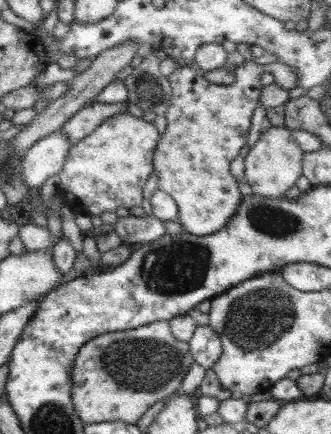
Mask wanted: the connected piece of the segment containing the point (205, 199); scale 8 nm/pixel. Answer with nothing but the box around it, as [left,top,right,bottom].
[153,60,297,237]

